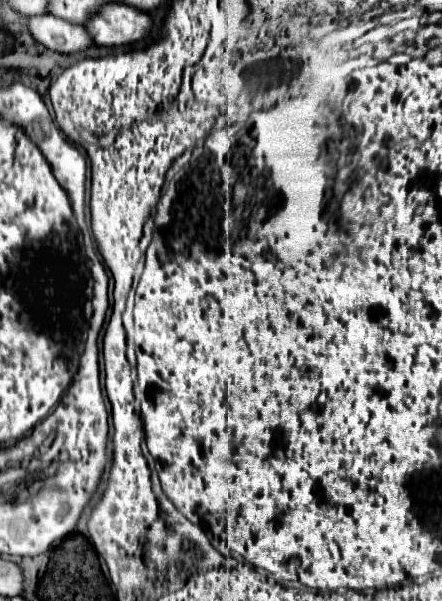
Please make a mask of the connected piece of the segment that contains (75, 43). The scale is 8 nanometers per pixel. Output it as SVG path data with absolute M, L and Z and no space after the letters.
M30 16L28 28L40 44L62 54L80 52L94 44L82 24L72 24L56 16Z

